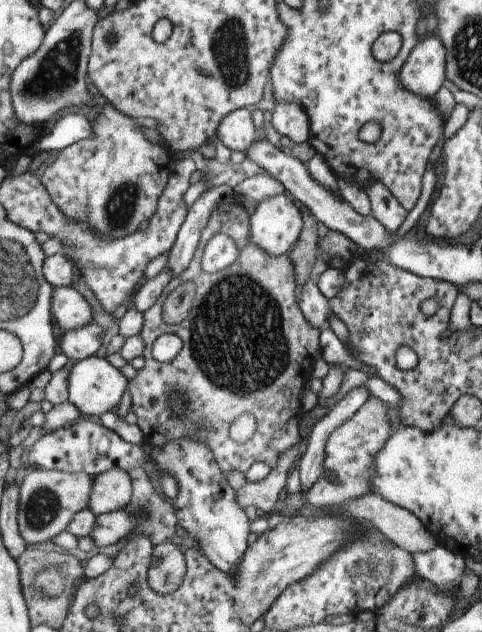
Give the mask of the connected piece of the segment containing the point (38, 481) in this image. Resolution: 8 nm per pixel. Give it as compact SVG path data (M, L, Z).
M36 470L21 479L17 497L17 528L20 537L28 545L52 541L56 534L66 530L72 516L87 507L92 478L84 472Z

